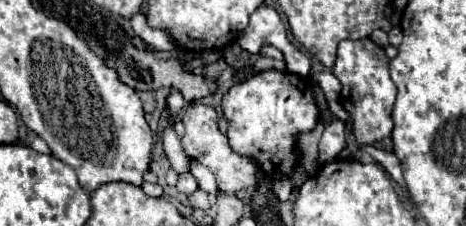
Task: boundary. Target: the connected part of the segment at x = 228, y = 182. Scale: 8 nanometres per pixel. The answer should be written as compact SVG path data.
M195 103L195 105L189 105L189 109L185 111L183 115L183 125L185 125L185 137L181 139L181 145L185 149L185 153L191 157L191 159L197 159L201 161L205 167L209 167L215 177L217 177L217 187L219 191L223 193L235 193L239 189L247 189L247 187L253 187L255 181L257 181L257 163L253 163L253 159L245 159L237 153L231 151L225 135L219 131L217 127L217 113L215 109L203 105L203 103Z

